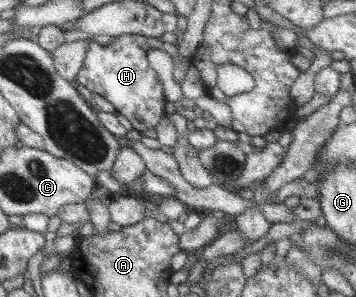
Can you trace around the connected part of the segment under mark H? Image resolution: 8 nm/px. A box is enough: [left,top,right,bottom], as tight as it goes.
[76,35,192,134]

